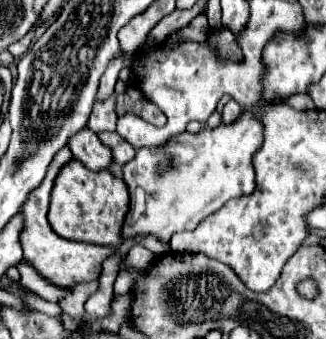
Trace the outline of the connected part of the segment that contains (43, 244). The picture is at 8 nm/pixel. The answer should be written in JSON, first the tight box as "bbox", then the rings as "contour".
{"bbox":[20,147,112,287],"contour":[[[68,147],[60,149],[56,153],[56,157],[52,159],[52,163],[48,165],[48,173],[44,177],[44,181],[38,185],[38,189],[34,193],[28,195],[26,203],[20,209],[20,215],[24,219],[24,229],[20,233],[20,243],[24,249],[24,259],[30,261],[38,273],[42,273],[46,279],[50,279],[52,283],[60,285],[60,287],[74,287],[74,283],[82,283],[82,281],[94,281],[100,277],[102,271],[102,261],[112,255],[112,251],[108,247],[100,247],[100,245],[92,245],[92,243],[78,243],[78,241],[68,241],[58,237],[48,219],[48,203],[50,203],[50,189],[52,183],[60,171],[62,165],[68,163],[68,159],[72,159],[72,153]]]}

